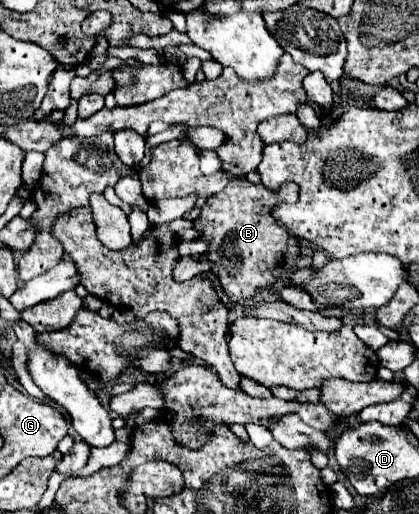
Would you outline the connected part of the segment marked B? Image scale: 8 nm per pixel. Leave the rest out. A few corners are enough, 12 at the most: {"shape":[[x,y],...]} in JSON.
{"shape":[[231,178],[195,228],[233,302],[281,276],[297,240],[269,214],[299,198]]}

